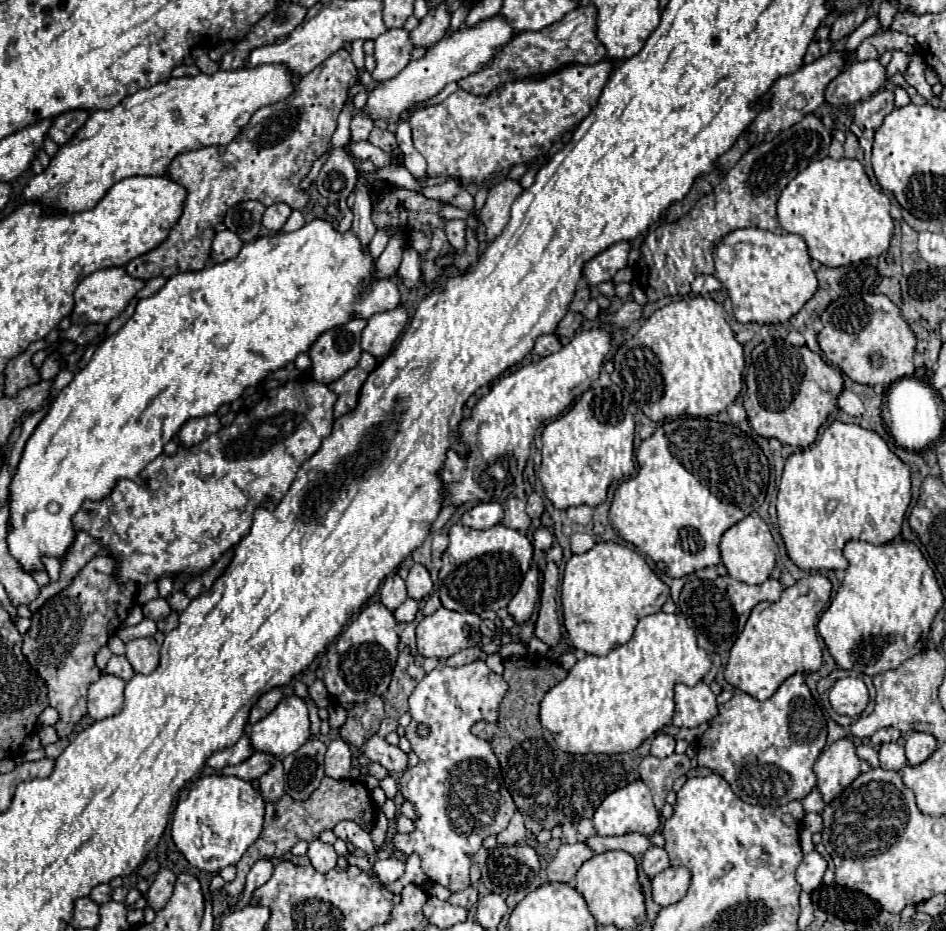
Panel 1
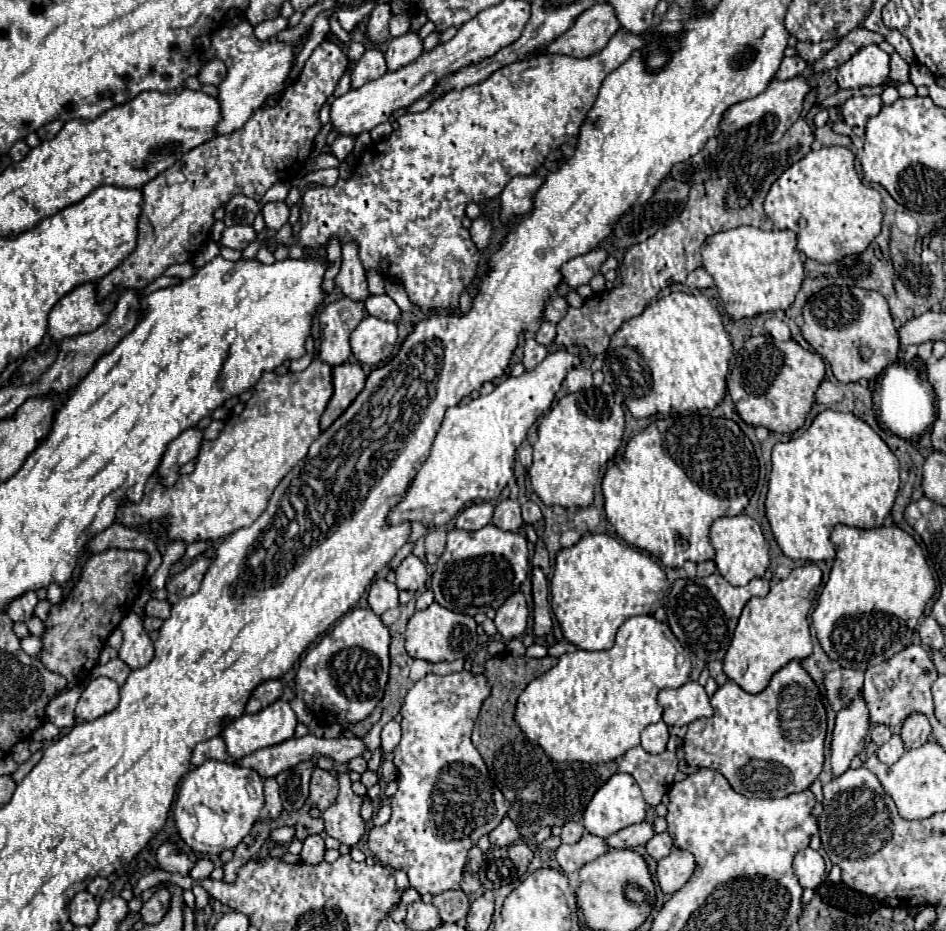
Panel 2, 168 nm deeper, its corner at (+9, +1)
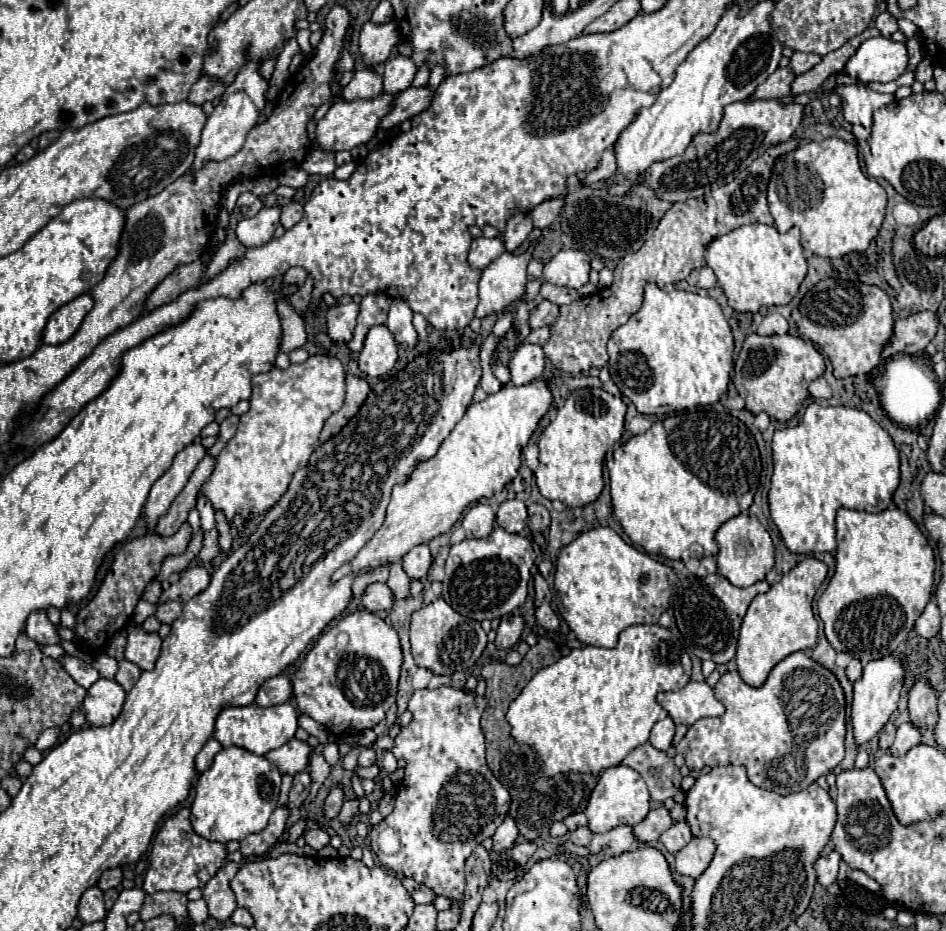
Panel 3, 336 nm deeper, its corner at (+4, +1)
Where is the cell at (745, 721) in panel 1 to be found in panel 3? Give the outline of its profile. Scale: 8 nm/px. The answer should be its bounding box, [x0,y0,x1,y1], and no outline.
[676,652,846,794]

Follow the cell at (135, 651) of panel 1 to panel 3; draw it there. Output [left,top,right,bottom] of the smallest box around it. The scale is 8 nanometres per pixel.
[126,622,162,670]

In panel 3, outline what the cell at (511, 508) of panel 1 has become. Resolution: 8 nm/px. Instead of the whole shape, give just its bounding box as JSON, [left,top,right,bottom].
[496,500,528,534]

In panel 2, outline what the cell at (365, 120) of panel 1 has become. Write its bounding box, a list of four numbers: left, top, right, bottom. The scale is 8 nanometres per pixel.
[331,136,355,162]

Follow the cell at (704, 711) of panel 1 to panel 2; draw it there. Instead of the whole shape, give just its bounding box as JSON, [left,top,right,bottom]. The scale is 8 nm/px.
[657,680,713,726]

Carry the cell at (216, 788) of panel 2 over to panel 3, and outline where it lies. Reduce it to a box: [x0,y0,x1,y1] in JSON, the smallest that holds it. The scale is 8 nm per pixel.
[190,746,280,842]

